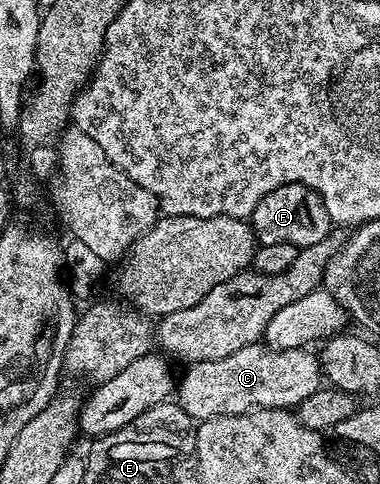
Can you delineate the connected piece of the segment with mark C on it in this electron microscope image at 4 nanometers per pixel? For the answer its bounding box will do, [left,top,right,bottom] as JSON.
[178,345,322,421]

